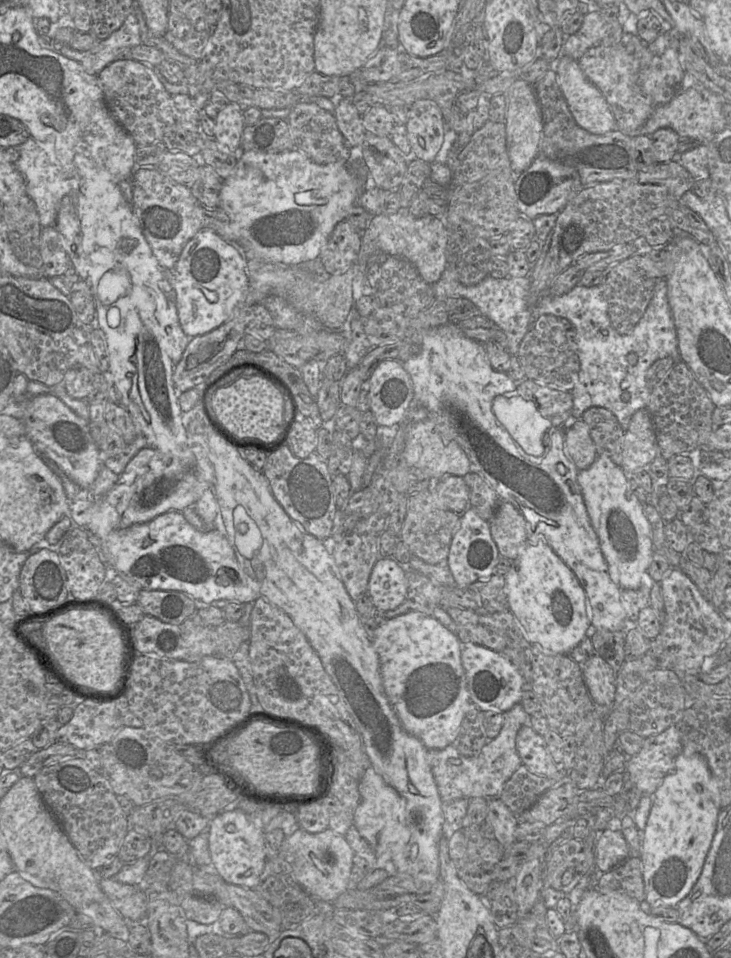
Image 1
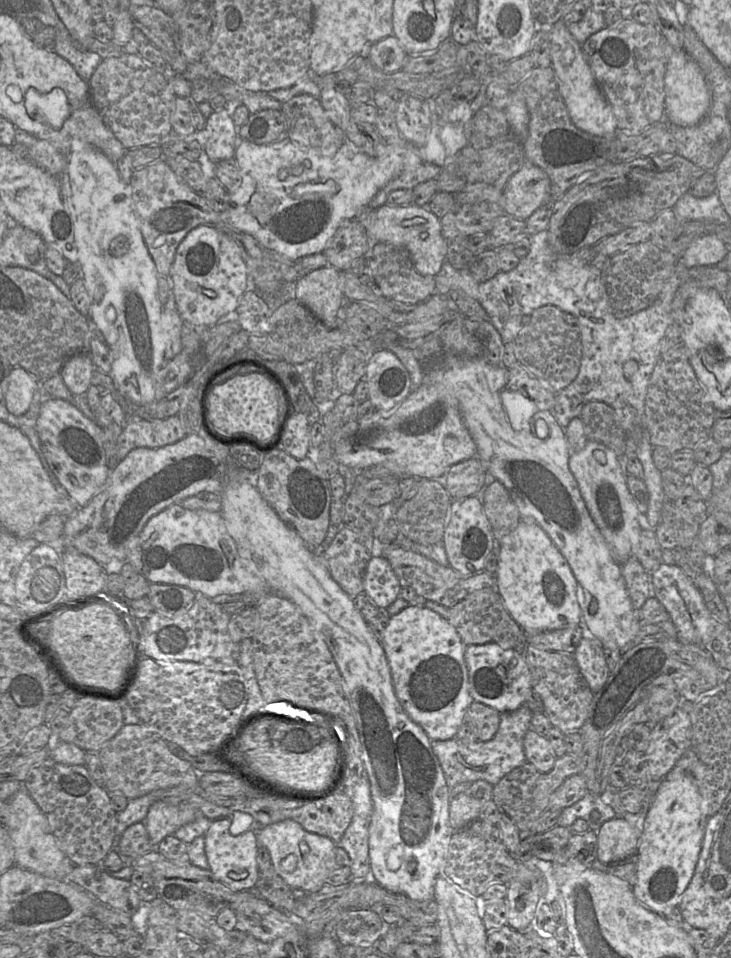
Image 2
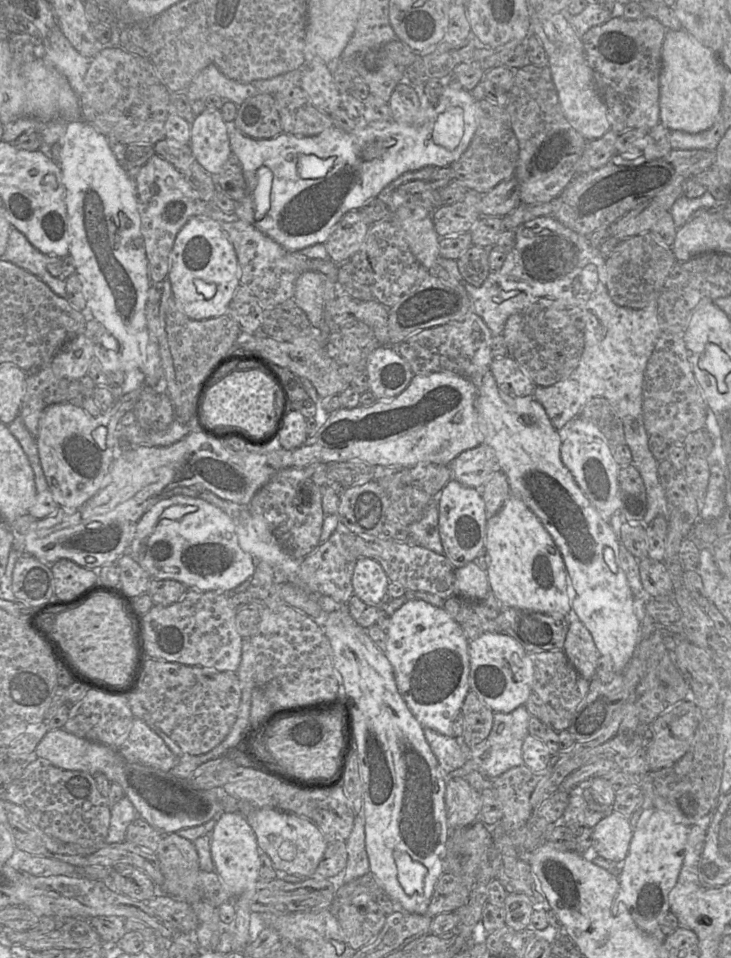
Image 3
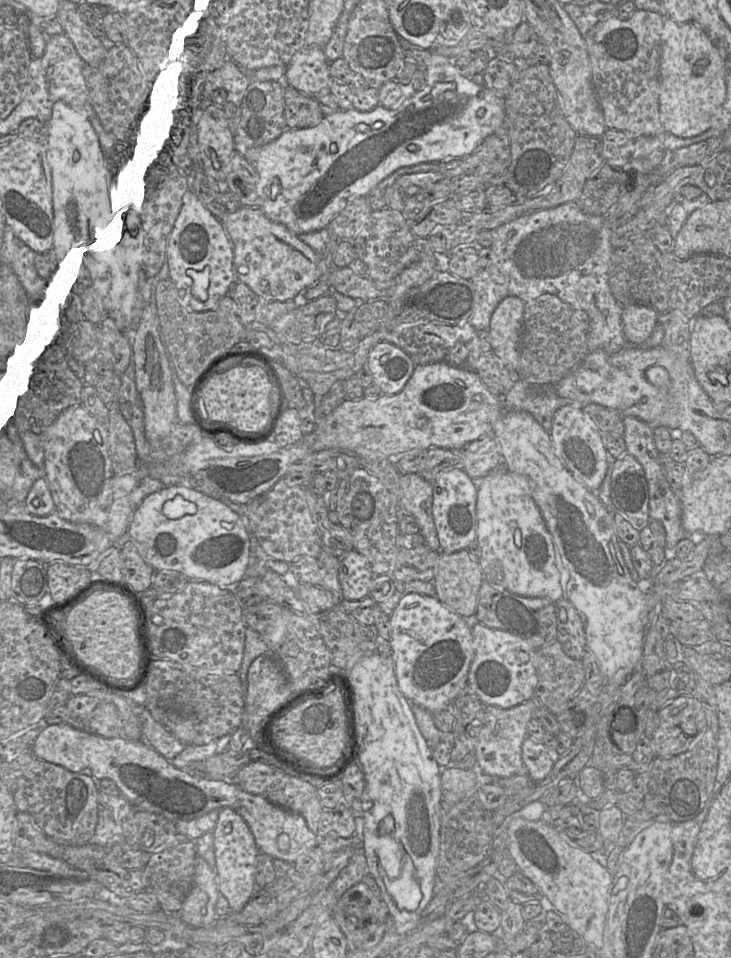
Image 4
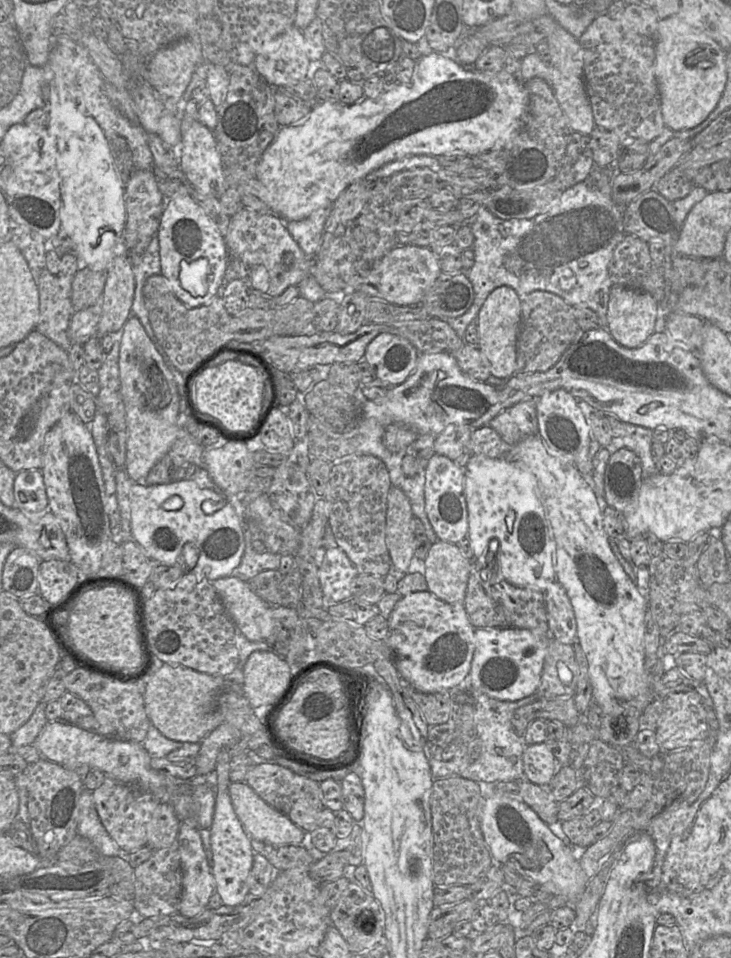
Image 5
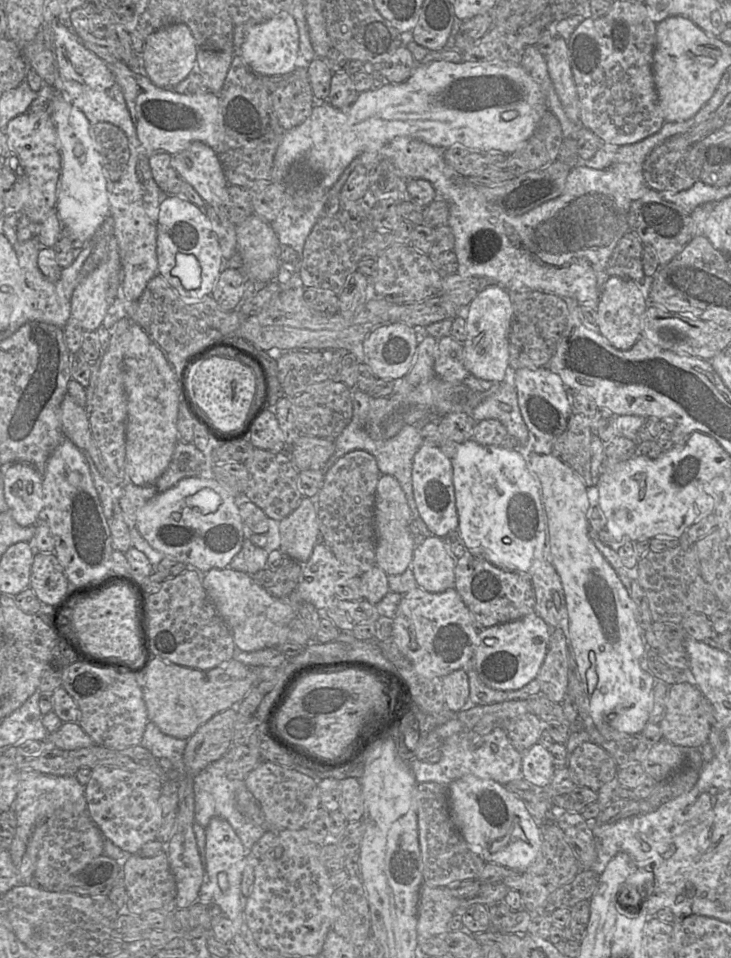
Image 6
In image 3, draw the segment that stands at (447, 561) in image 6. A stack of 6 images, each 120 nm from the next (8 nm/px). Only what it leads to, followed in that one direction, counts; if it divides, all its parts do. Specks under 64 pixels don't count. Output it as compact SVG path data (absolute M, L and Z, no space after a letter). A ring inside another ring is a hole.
M474 561L455 568L454 584L456 594L470 600L483 600L490 593L488 577Z

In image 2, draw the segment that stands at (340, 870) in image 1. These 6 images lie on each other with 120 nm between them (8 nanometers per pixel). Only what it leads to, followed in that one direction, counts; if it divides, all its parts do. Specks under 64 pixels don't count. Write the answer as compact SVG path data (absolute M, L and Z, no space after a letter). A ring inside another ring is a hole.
M286 819L260 828L257 832L257 842L258 846L268 849L275 872L290 887L314 893L326 883L330 883L337 844L329 837L308 832L299 822Z

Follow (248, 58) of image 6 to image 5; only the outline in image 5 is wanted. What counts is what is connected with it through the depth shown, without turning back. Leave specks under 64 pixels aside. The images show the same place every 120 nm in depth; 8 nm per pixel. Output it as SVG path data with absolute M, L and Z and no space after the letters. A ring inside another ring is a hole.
M296 26L290 27L257 53L253 66L260 76L273 88L295 84L307 78L310 60L305 52L303 32Z

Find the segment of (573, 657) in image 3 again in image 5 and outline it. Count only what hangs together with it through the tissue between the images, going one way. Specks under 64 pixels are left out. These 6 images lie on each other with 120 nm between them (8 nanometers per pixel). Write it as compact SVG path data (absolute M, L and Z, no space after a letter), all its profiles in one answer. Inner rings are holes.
M555 580L544 593L551 637L573 645L577 641L577 622L565 589Z

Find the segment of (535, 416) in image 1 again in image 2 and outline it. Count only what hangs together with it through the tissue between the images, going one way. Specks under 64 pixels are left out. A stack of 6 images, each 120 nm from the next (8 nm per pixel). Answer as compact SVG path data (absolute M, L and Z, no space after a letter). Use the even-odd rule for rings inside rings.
M502 390L501 402L512 428L516 431L528 429L538 407L518 391Z

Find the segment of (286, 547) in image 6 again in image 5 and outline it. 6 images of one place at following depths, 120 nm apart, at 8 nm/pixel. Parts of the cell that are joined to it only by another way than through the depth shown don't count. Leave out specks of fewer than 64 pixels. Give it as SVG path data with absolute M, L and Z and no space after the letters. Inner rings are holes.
M317 498L309 522L301 529L301 542L295 557L313 559L319 567L327 548L338 547L332 533L329 517L331 504Z

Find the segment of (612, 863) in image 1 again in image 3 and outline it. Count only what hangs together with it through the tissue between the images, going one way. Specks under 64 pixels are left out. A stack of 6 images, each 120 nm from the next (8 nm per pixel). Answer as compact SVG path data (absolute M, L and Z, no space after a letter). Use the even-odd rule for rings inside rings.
M613 810L594 827L593 848L598 856L622 863L626 858L634 830L621 813Z

